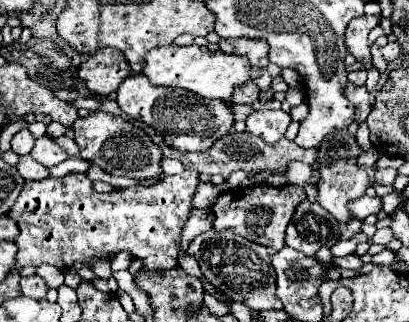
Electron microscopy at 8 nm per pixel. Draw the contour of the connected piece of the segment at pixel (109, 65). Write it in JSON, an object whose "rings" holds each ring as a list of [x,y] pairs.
{"rings":[[[101,49],[79,65],[79,77],[85,81],[87,89],[97,97],[107,97],[117,91],[123,79],[131,75],[131,69],[117,49]]]}

